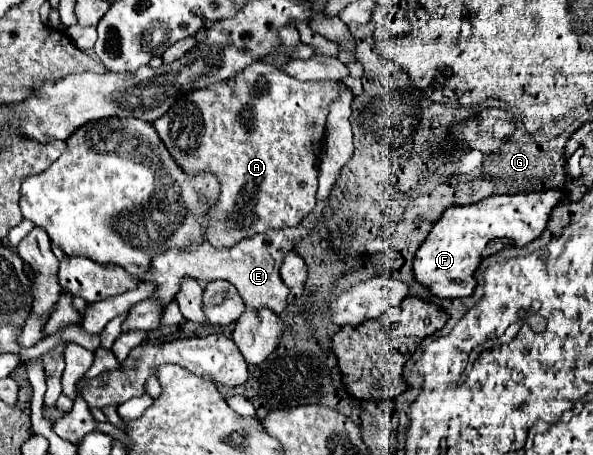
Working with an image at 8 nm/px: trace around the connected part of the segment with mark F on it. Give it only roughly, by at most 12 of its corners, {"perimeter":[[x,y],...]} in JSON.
{"perimeter":[[565,191],[443,213],[415,255],[437,297],[471,297],[485,259],[547,229]]}

